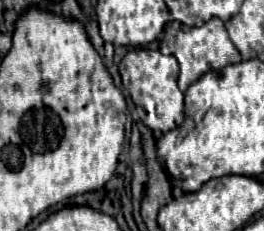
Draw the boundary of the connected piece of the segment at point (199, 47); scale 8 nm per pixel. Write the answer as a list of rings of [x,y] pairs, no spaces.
[[[219,17],[209,19],[203,27],[185,27],[179,21],[171,21],[171,33],[169,33],[171,45],[169,51],[171,55],[177,57],[179,65],[181,65],[181,75],[179,75],[179,89],[185,91],[193,81],[197,81],[203,73],[213,71],[213,69],[223,69],[227,65],[233,63],[241,63],[241,55],[237,51],[237,47],[231,43],[225,25]]]

